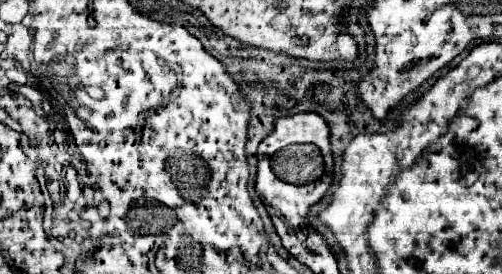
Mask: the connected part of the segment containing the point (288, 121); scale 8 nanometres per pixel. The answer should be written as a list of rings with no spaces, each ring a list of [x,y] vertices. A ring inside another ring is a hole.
[[[297,113],[277,119],[273,131],[261,143],[313,143],[321,149],[321,155],[325,155],[325,167],[333,169],[329,127],[321,115]]]

